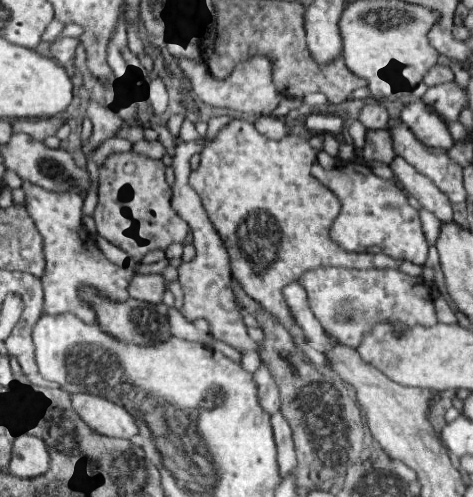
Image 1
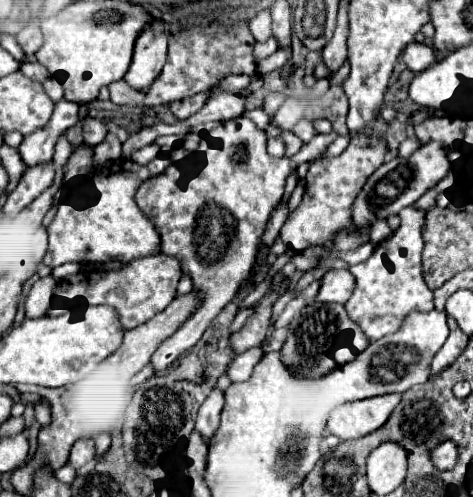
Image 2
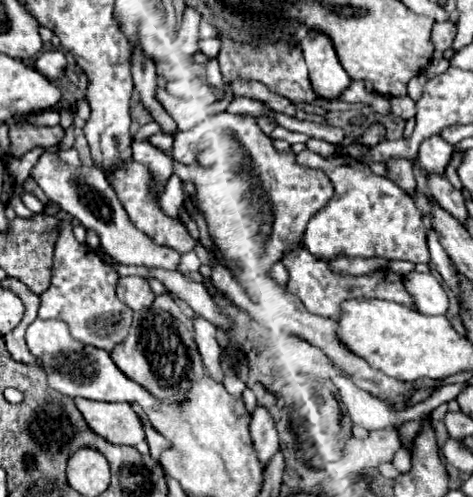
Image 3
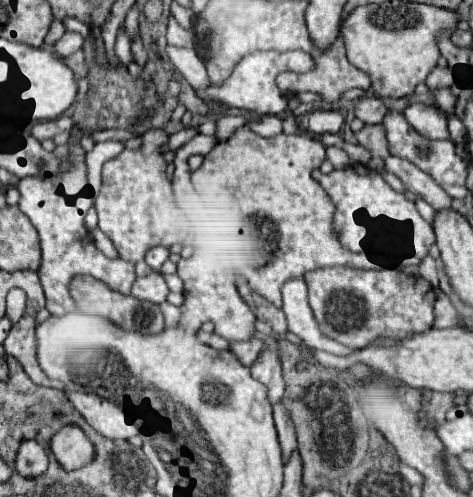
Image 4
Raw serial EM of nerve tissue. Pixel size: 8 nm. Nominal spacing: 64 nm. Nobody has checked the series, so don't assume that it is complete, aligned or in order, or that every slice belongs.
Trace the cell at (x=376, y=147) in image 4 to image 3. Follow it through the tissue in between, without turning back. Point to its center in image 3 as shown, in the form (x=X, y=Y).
(x=400, y=170)

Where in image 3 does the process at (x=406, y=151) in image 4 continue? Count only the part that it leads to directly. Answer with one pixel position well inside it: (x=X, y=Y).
(x=450, y=198)

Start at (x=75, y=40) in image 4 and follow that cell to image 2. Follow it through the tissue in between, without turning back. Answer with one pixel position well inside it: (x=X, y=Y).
(x=417, y=56)

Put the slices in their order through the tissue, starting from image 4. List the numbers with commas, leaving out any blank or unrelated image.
4, 1, 2, 3

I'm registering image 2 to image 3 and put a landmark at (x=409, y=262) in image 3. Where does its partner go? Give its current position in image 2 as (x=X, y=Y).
(x=61, y=267)

